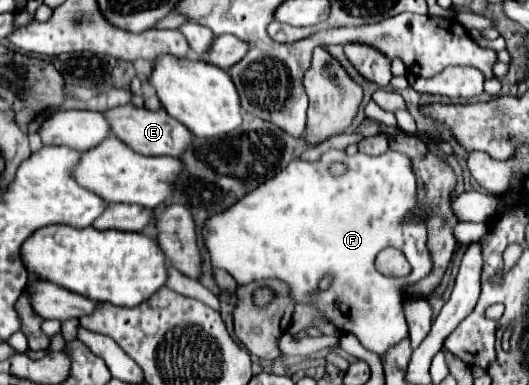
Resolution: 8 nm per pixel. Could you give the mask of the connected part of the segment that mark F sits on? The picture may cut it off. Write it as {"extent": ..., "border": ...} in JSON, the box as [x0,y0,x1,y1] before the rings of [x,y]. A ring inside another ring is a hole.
{"extent":[203,149,433,355],"border":[[[333,149],[331,153],[323,153],[317,161],[291,161],[287,169],[267,179],[255,191],[245,195],[237,205],[221,215],[211,217],[203,235],[213,267],[231,273],[237,285],[279,279],[289,285],[289,295],[295,303],[313,303],[321,319],[331,323],[339,333],[351,333],[365,349],[383,355],[387,347],[393,347],[407,335],[405,315],[401,313],[403,289],[425,279],[433,271],[425,225],[427,209],[423,203],[419,203],[417,181],[409,155],[391,149],[377,157],[361,153],[347,155],[345,151]],[[331,159],[347,163],[347,173],[343,177],[329,175],[327,165]],[[387,247],[395,247],[407,257],[413,269],[411,275],[403,279],[391,279],[375,269],[373,263],[377,253]],[[327,273],[335,275],[335,283],[327,291],[319,291],[317,283]]]}

